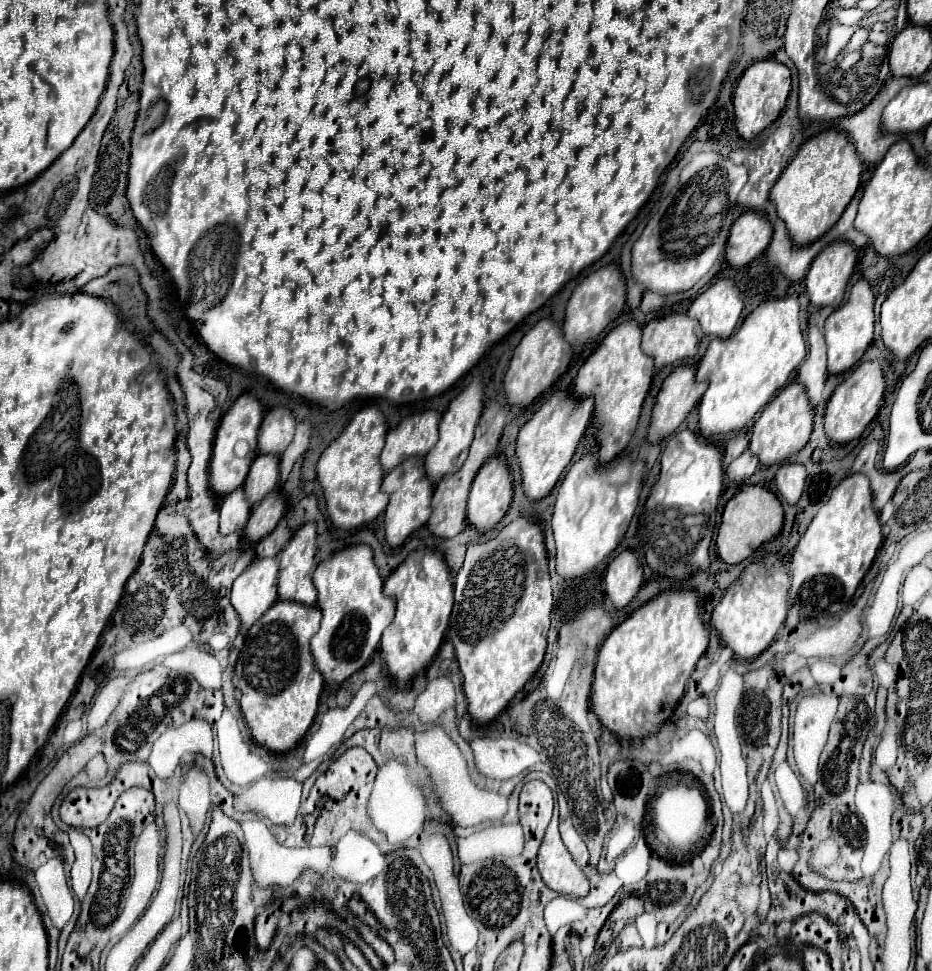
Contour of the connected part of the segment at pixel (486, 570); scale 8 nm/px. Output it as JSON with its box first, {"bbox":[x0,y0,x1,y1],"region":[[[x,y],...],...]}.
{"bbox":[448,517,552,723],"region":[[[516,517],[486,543],[470,543],[464,565],[454,581],[454,599],[448,637],[454,643],[456,659],[464,677],[468,711],[474,721],[488,723],[510,703],[510,699],[524,687],[544,659],[552,613],[552,585],[540,527],[526,517]]]}

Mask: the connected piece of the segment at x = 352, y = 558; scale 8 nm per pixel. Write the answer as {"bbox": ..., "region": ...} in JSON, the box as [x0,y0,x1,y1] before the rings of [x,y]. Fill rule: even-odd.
{"bbox":[310,545,394,683],"region":[[[350,545],[330,555],[328,561],[322,561],[314,571],[314,585],[318,591],[318,607],[322,609],[322,623],[318,633],[310,641],[312,657],[324,677],[326,683],[342,683],[348,679],[354,671],[362,669],[370,655],[378,649],[382,631],[392,623],[394,617],[394,599],[384,595],[382,589],[382,577],[378,573],[378,567],[372,557],[372,549],[368,545]]]}

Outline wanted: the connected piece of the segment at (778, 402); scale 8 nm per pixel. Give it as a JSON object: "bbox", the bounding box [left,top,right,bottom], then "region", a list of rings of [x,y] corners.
{"bbox":[750,381,814,467],"region":[[[800,381],[786,385],[776,393],[776,397],[762,409],[760,417],[754,421],[750,431],[750,451],[766,467],[788,459],[808,443],[812,433],[812,419],[814,419],[814,407],[804,391],[804,385],[800,385]]]}

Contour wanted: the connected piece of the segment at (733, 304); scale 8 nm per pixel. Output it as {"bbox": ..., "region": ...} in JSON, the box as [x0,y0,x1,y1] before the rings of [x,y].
{"bbox":[688,279,742,339],"region":[[[716,279],[688,309],[706,335],[728,339],[742,313],[742,295],[730,279]]]}

